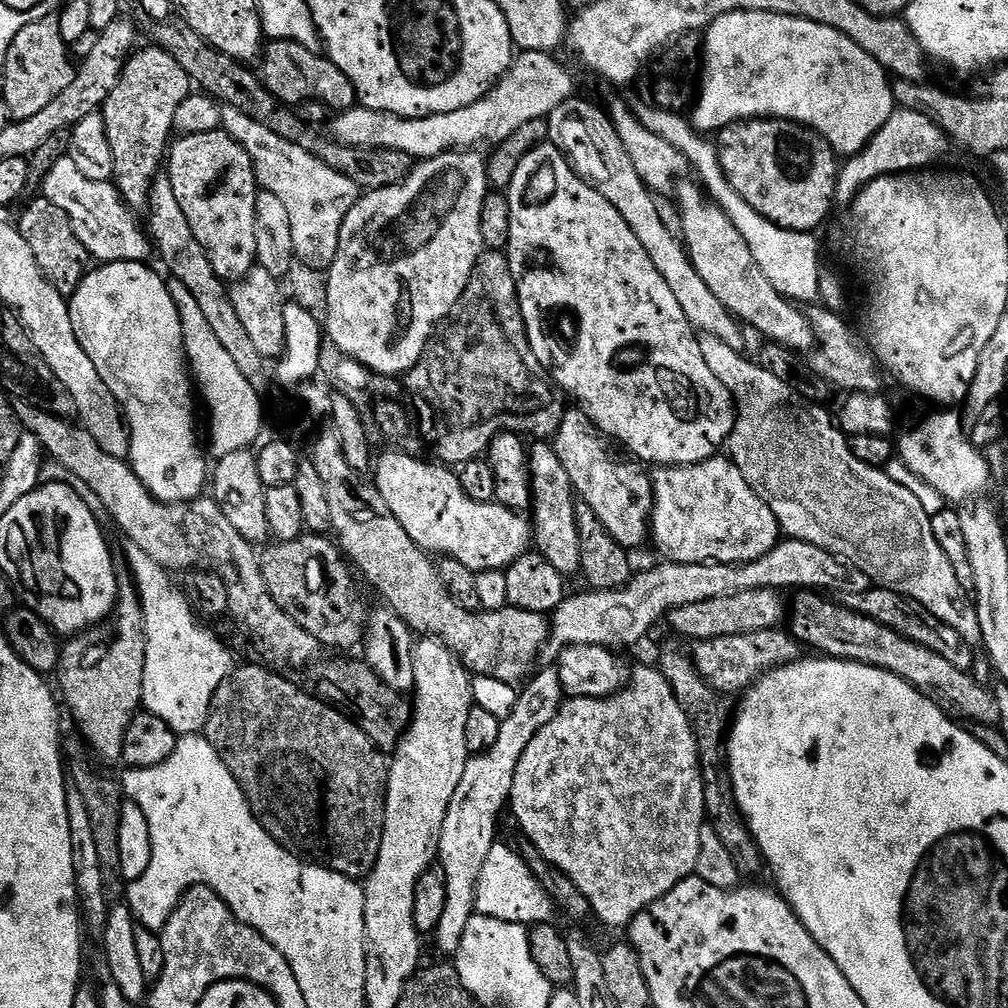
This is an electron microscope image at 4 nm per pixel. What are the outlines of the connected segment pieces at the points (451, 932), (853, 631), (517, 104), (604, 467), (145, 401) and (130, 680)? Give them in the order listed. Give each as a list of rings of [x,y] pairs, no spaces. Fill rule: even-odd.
[[[559,671],[538,672],[519,689],[514,710],[505,720],[500,721],[500,733],[495,742],[469,759],[462,774],[462,782],[458,782],[458,790],[454,790],[454,798],[450,798],[448,813],[440,831],[438,853],[438,864],[441,864],[439,867],[442,869],[444,909],[434,933],[437,946],[448,954],[454,954],[460,949],[466,922],[470,922],[474,915],[478,874],[484,865],[486,854],[490,854],[493,844],[497,843],[496,823],[500,820],[500,811],[503,808],[505,811],[509,803],[518,762],[526,746],[530,746],[542,726],[552,721],[562,703]]]
[[[800,590],[795,593],[796,596],[793,600],[790,600],[790,620],[792,616],[792,625],[790,625],[790,631],[795,640],[799,640],[801,645],[807,646],[808,644],[812,648],[817,648],[817,653],[823,654],[828,658],[835,658],[837,660],[857,660],[860,664],[869,664],[870,666],[874,666],[875,668],[881,668],[882,670],[886,670],[890,674],[894,674],[898,678],[902,678],[908,684],[913,684],[919,692],[921,692],[926,698],[930,698],[933,702],[935,702],[938,707],[941,708],[943,712],[947,712],[949,716],[955,718],[957,721],[965,722],[964,720],[972,720],[971,723],[973,725],[983,724],[985,722],[991,721],[993,717],[995,717],[998,713],[998,702],[996,701],[995,691],[991,687],[983,688],[982,685],[979,684],[978,681],[975,680],[974,677],[971,676],[968,672],[963,672],[960,668],[955,668],[954,665],[951,664],[950,661],[947,660],[947,655],[935,652],[934,650],[930,650],[924,644],[917,644],[914,640],[907,640],[905,636],[902,634],[898,634],[894,630],[890,630],[889,628],[884,628],[878,622],[874,622],[874,618],[870,618],[869,616],[864,616],[861,612],[854,612],[851,608],[845,606],[843,603],[835,604],[832,600],[827,600],[827,595],[821,594],[816,590]]]
[[[521,51],[513,59],[508,71],[483,98],[462,110],[454,110],[437,116],[423,116],[408,120],[389,112],[370,110],[363,106],[345,108],[333,115],[330,121],[331,139],[337,144],[355,148],[385,148],[410,154],[414,158],[437,156],[453,150],[472,150],[476,144],[495,146],[501,144],[518,126],[526,122],[543,120],[562,102],[573,99],[572,76],[560,64],[552,61],[547,52]]]
[[[572,406],[565,411],[564,417],[555,429],[556,440],[554,439],[554,447],[558,458],[562,458],[562,466],[566,466],[566,474],[570,474],[570,482],[574,489],[575,495],[579,497],[583,503],[590,506],[590,510],[594,510],[594,514],[598,514],[598,518],[602,522],[602,526],[606,526],[606,530],[621,544],[624,548],[635,550],[640,543],[650,536],[650,517],[652,514],[652,481],[649,473],[646,471],[639,472],[636,468],[631,468],[628,464],[623,464],[620,460],[615,460],[608,453],[608,448],[600,440],[595,440],[588,431],[593,431],[594,425],[588,416],[585,415],[579,407]]]
[[[119,260],[93,267],[70,298],[69,312],[78,342],[122,409],[131,437],[132,471],[156,501],[164,504],[185,503],[205,491],[210,480],[210,464],[204,461],[196,445],[196,408],[192,405],[194,381],[184,354],[185,330],[180,311],[165,277],[151,272],[148,266],[139,260]]]
[[[123,606],[117,607],[115,611],[111,613],[103,622],[97,623],[95,626],[71,637],[72,640],[69,644],[65,643],[63,645],[62,651],[60,653],[60,662],[56,666],[56,671],[54,673],[54,679],[60,683],[59,695],[62,697],[64,695],[63,703],[66,705],[68,703],[68,708],[72,711],[72,720],[76,723],[76,728],[78,731],[84,735],[84,740],[86,743],[92,747],[91,755],[95,757],[97,761],[105,760],[106,763],[112,764],[117,763],[120,760],[120,755],[122,754],[122,738],[126,738],[126,726],[130,726],[133,716],[137,712],[141,711],[143,698],[143,664],[144,655],[146,654],[146,644],[147,639],[144,637],[144,624],[143,624],[143,610],[139,606],[133,606],[133,608],[123,608]]]

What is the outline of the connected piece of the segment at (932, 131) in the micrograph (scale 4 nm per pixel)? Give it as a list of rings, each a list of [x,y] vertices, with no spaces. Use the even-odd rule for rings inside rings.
[[[897,107],[890,114],[888,121],[879,128],[867,146],[847,161],[848,164],[839,169],[838,188],[841,193],[855,193],[857,190],[877,180],[879,176],[895,176],[898,172],[915,172],[933,167],[935,160],[944,156],[944,151],[950,148],[950,141],[944,131],[926,114],[918,114],[909,108]]]

